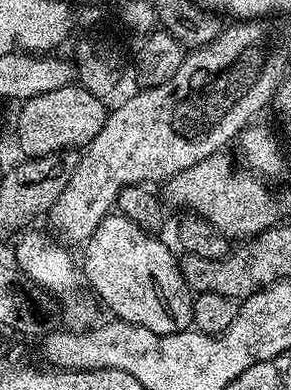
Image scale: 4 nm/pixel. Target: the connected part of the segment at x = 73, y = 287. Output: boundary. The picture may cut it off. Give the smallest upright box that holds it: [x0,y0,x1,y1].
[16,229,98,332]

